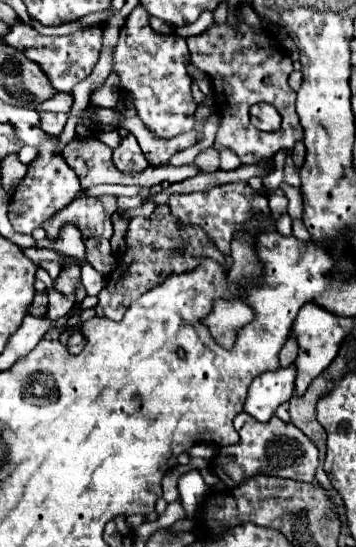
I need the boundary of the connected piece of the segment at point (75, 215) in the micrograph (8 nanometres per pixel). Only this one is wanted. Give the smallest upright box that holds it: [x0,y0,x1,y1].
[43,196,117,274]

